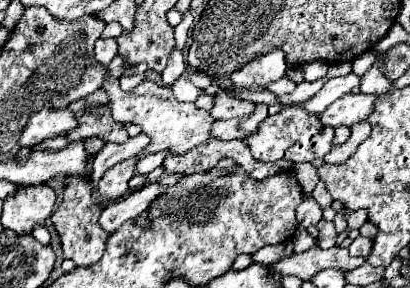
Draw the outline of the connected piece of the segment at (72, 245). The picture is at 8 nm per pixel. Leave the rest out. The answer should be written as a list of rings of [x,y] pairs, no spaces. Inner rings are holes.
[[[89,161],[89,169],[85,169],[85,173],[81,173],[81,177],[67,179],[65,191],[63,191],[63,201],[51,215],[51,221],[53,221],[53,225],[61,237],[61,243],[63,243],[63,257],[73,259],[77,267],[89,267],[89,265],[97,263],[103,255],[105,241],[107,241],[107,233],[97,223],[97,219],[101,215],[101,207],[93,201],[91,187],[87,185],[89,171],[91,171],[91,161]]]

